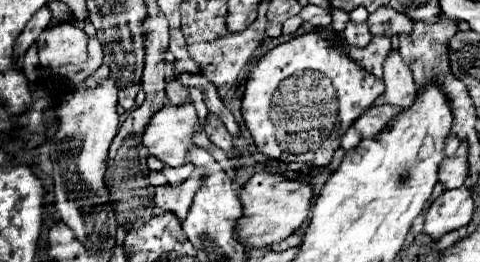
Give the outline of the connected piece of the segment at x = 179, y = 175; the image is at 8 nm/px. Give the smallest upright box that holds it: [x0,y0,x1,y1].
[163,163,198,185]

